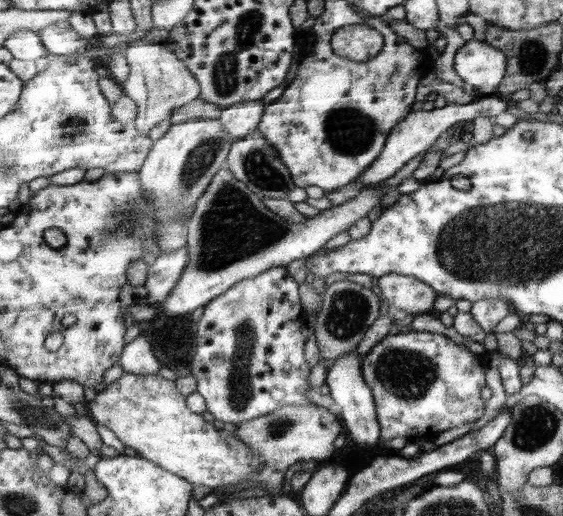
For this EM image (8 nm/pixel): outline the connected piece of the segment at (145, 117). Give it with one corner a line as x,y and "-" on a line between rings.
133,42
127,48
125,58
129,63
129,77
121,89
137,103
137,118
132,124
145,136
158,122
169,119
175,109
201,97
202,88
195,75
191,74
182,59
163,44

